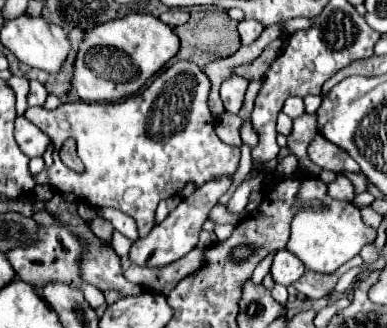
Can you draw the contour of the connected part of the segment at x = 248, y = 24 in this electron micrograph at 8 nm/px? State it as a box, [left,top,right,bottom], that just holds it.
[239,21,263,45]

